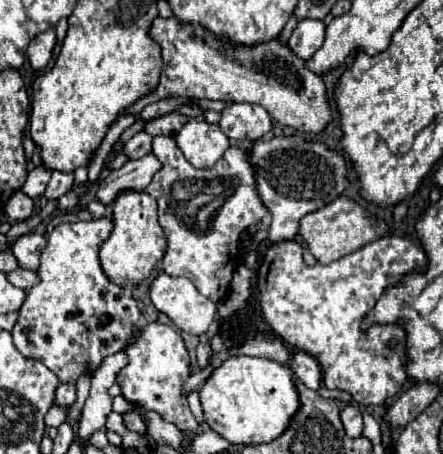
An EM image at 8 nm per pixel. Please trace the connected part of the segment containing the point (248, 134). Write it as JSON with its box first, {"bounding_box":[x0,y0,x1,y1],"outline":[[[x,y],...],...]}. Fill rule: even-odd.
{"bounding_box":[219,103,271,141],"outline":[[[233,103],[221,111],[219,127],[231,141],[257,141],[271,131],[271,117],[261,105]]]}

